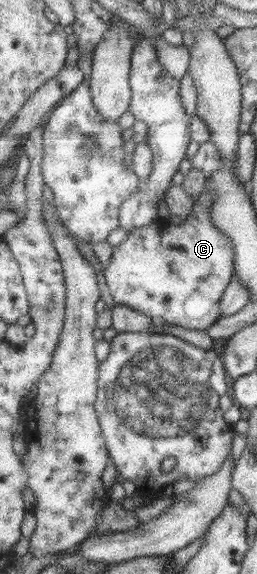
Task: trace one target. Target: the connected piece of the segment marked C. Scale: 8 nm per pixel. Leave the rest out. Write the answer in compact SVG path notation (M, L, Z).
M206 186L195 199L192 215L179 226L172 226L165 220L129 232L127 239L113 248L113 257L104 270L106 285L117 305L124 305L148 316L166 321L170 325L205 330L220 321L222 298L226 288L233 282L235 253L232 242L211 220L214 192Z

